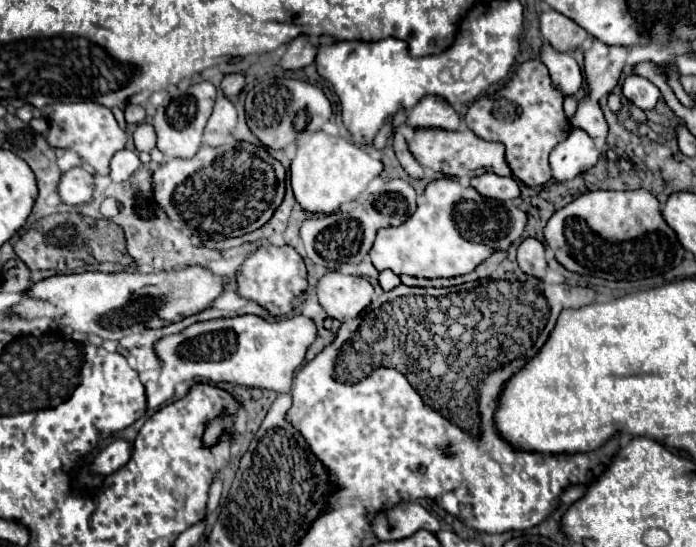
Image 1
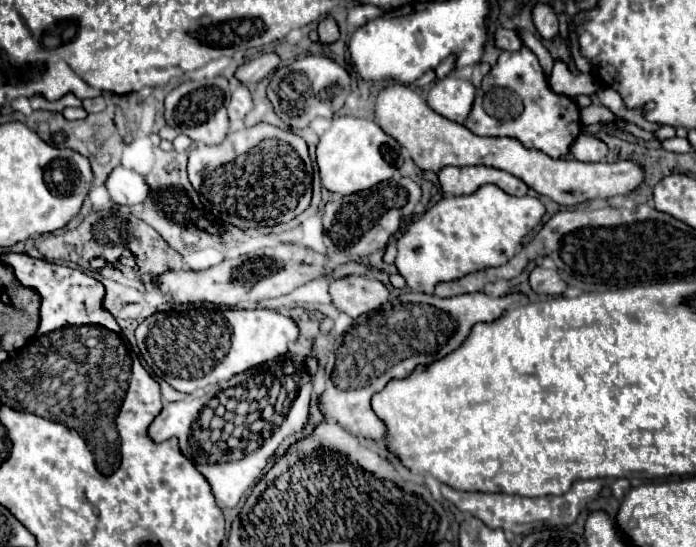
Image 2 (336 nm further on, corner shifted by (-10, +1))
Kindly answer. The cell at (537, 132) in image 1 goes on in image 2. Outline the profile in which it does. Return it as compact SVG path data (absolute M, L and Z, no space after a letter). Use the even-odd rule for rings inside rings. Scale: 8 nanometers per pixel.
M529 48L519 52L501 52L497 66L483 80L485 86L479 88L473 112L469 114L465 126L477 136L511 136L525 144L525 148L535 148L551 158L561 158L569 154L571 144L581 134L581 114L575 100L563 94L555 94L545 74L539 66L537 56Z

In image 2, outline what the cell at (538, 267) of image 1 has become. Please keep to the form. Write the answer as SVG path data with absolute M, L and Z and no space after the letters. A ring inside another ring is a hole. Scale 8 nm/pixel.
M543 266L533 268L533 272L529 274L529 284L537 294L551 294L551 296L559 296L567 288L557 270L547 270Z

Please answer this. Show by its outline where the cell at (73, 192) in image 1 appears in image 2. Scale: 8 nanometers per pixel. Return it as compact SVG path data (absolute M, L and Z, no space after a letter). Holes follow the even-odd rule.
M117 166L109 172L109 176L105 180L105 188L109 192L111 202L127 204L127 206L143 202L149 192L141 174L121 168L121 166Z

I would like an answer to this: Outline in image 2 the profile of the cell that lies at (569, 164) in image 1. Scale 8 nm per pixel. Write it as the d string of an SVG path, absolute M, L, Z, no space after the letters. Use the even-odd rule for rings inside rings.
M581 132L581 136L571 146L571 154L579 162L601 162L607 156L607 144L595 134Z

